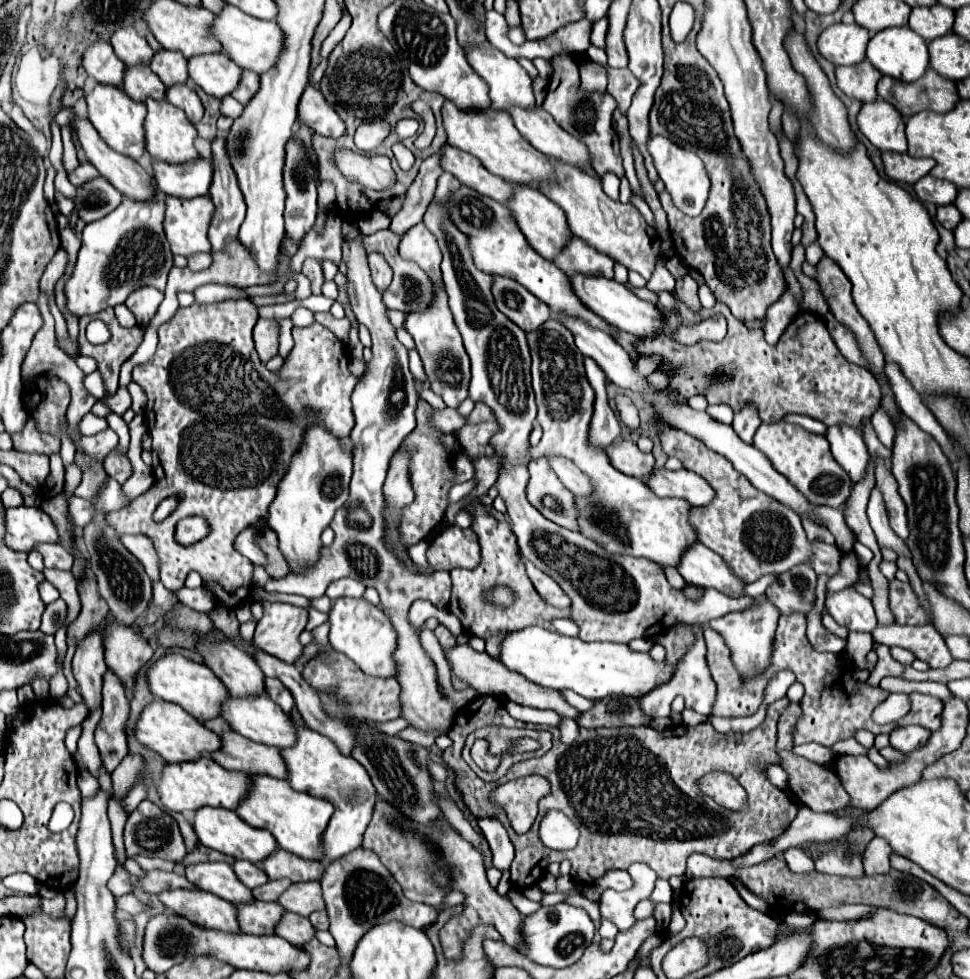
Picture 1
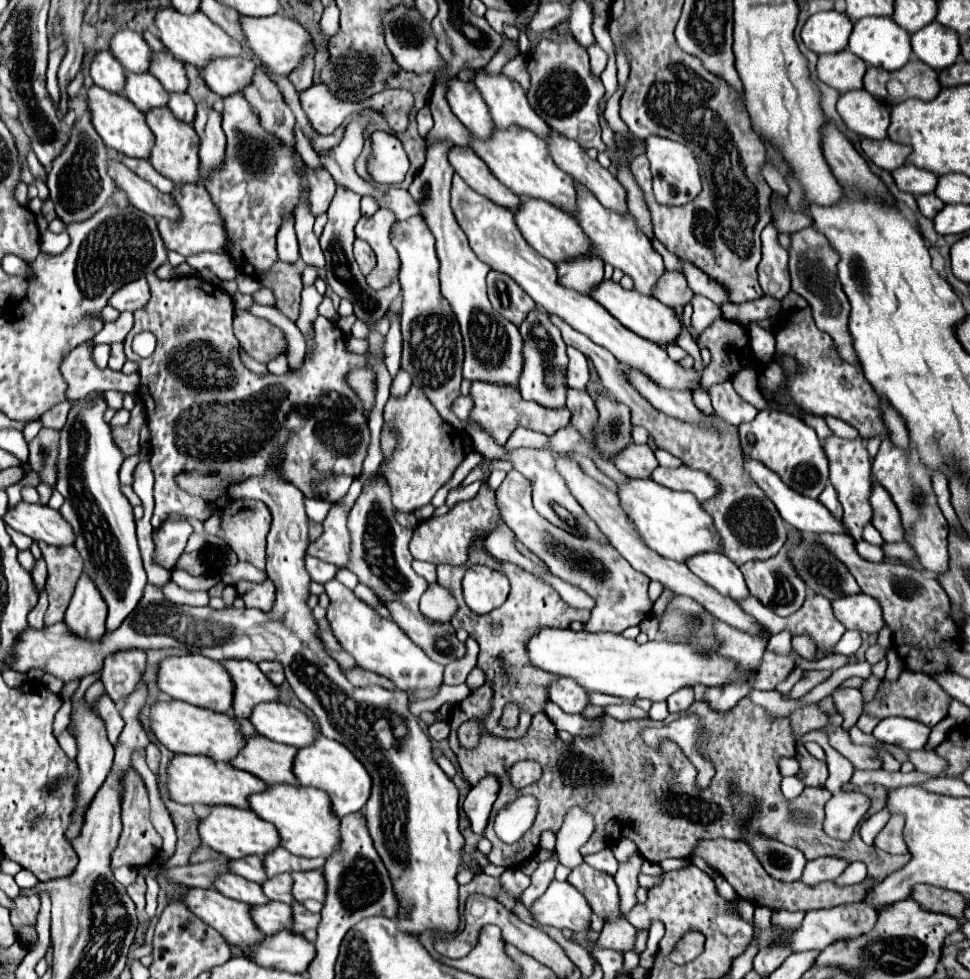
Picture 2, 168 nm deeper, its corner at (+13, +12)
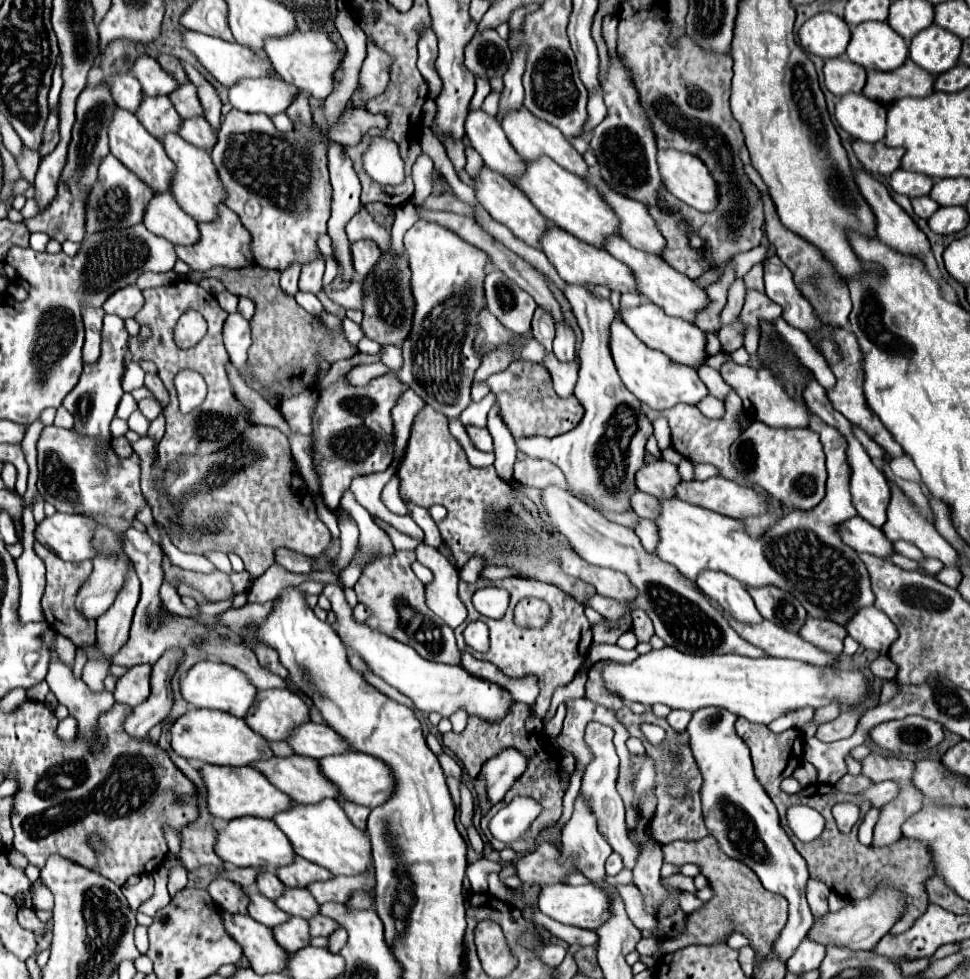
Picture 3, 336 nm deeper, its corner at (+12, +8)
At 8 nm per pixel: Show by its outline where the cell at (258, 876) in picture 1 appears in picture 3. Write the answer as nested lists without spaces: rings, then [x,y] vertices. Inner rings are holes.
[[[261,872],[261,876],[257,878],[257,888],[263,896],[267,896],[269,900],[277,900],[283,890],[285,890],[285,884],[271,872]]]

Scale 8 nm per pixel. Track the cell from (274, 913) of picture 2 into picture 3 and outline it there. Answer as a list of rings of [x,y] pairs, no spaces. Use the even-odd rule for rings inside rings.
[[[291,918],[289,922],[273,928],[273,934],[275,934],[275,940],[287,952],[297,952],[297,950],[309,946],[309,942],[311,942],[309,922],[305,922],[301,918]]]

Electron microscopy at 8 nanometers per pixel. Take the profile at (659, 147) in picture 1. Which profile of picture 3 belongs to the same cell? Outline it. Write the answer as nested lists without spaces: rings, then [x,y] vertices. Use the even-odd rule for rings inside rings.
[[[659,150],[657,162],[665,188],[675,198],[699,212],[713,212],[713,208],[717,208],[717,184],[697,156],[677,150]]]

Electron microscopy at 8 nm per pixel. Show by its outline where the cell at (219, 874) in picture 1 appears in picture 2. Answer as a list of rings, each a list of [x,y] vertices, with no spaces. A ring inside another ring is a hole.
[[[224,872],[224,874],[216,876],[214,888],[216,888],[218,892],[222,892],[224,896],[228,896],[228,898],[246,902],[248,906],[256,906],[256,904],[266,904],[266,902],[270,902],[270,900],[264,896],[264,892],[260,892],[260,884],[250,882],[250,880],[246,880],[246,878],[240,878],[238,874],[232,874],[232,872]]]

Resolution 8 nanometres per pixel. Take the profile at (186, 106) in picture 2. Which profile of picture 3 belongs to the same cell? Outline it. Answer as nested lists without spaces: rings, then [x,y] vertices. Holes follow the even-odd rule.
[[[205,118],[183,120],[179,136],[185,138],[189,144],[201,148],[201,150],[211,150],[217,144],[217,134],[215,134],[213,126],[207,124]]]

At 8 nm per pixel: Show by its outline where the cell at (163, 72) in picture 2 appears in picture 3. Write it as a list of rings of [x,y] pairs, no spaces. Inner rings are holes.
[[[187,82],[187,84],[181,84],[177,92],[173,92],[173,96],[169,96],[175,110],[179,112],[181,118],[197,118],[197,116],[203,116],[203,106],[197,98],[197,88]]]

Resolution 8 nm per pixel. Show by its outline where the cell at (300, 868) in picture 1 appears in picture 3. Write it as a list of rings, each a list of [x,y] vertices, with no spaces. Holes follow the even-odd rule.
[[[299,856],[295,858],[293,864],[279,868],[277,876],[289,888],[307,888],[309,884],[313,884],[317,880],[331,880],[333,878],[333,874],[327,872],[325,868],[321,868],[309,860],[303,860]]]

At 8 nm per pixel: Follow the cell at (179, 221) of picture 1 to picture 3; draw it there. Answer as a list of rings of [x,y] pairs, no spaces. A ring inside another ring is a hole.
[[[221,206],[219,212],[219,220],[209,222],[209,224],[199,224],[199,232],[201,232],[201,240],[197,242],[197,246],[175,246],[177,256],[189,264],[191,270],[197,272],[207,272],[211,268],[245,268],[255,264],[253,252],[251,252],[251,234],[245,230],[245,226],[241,224],[239,216],[233,214],[227,206]]]

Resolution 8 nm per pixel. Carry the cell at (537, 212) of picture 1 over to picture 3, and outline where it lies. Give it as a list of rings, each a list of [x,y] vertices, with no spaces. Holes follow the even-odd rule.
[[[549,226],[549,230],[545,232],[545,236],[541,238],[541,246],[545,256],[549,258],[549,262],[557,268],[559,276],[567,282],[567,284],[579,284],[579,286],[607,286],[611,292],[635,292],[637,290],[637,280],[633,278],[635,274],[617,258],[613,258],[609,252],[595,248],[591,244],[585,244],[583,240],[577,240],[575,236],[567,234],[565,230],[557,228],[557,226]]]

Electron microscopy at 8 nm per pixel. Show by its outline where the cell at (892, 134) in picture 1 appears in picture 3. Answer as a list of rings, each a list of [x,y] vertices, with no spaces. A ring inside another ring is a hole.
[[[843,94],[835,106],[835,118],[857,140],[879,142],[885,136],[885,106],[863,94]]]

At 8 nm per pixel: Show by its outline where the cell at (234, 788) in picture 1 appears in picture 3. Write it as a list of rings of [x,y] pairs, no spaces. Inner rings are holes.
[[[203,764],[201,766],[201,774],[203,780],[207,784],[209,790],[209,810],[213,816],[223,818],[223,820],[233,820],[233,818],[241,818],[241,816],[259,816],[259,818],[273,818],[275,814],[287,810],[293,800],[277,790],[265,774],[261,774],[259,770],[251,768],[251,766],[243,766],[243,768],[231,768],[231,766],[209,766]]]

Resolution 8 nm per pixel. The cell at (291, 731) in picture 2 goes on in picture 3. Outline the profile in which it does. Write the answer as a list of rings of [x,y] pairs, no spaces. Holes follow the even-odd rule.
[[[307,722],[301,728],[295,728],[293,734],[287,738],[287,742],[295,750],[295,754],[309,756],[315,760],[353,750],[349,742],[343,736],[339,736],[333,728],[325,724],[313,724],[313,722]]]

